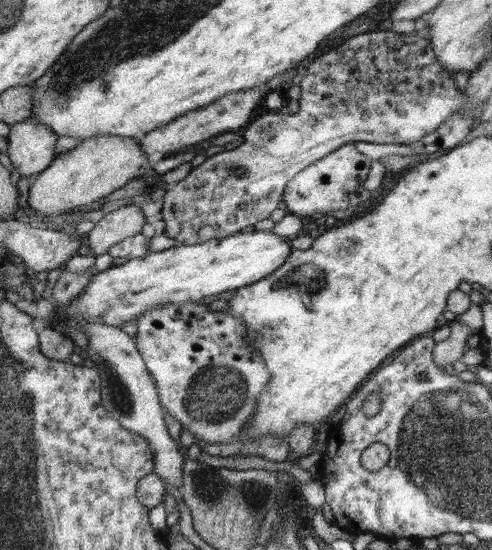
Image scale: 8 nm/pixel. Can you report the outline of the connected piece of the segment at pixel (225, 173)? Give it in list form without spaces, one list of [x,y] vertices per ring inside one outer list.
[[[375,31],[369,34],[359,34],[355,38],[349,38],[345,44],[333,48],[331,52],[323,53],[316,57],[309,65],[307,75],[301,81],[301,97],[299,98],[299,111],[297,113],[283,114],[280,112],[268,112],[259,116],[255,122],[247,126],[247,130],[241,132],[244,141],[234,149],[207,157],[205,161],[192,169],[192,171],[178,183],[172,184],[164,194],[163,205],[160,209],[160,218],[165,222],[164,235],[172,238],[179,247],[183,244],[191,246],[210,241],[211,239],[225,238],[235,233],[239,233],[245,226],[253,226],[259,220],[265,218],[275,218],[275,210],[283,206],[283,197],[286,194],[286,187],[291,181],[307,166],[321,160],[321,158],[335,152],[340,146],[354,142],[375,142],[375,144],[407,144],[416,142],[427,134],[440,128],[440,126],[450,120],[464,104],[468,104],[468,96],[455,86],[455,77],[439,62],[438,55],[434,51],[433,43],[426,38],[421,38],[415,32],[397,33],[394,31]]]

